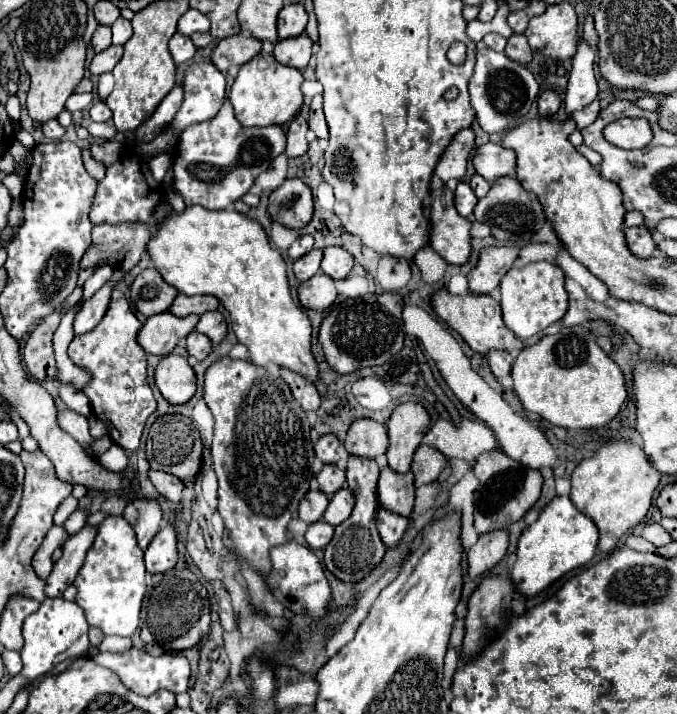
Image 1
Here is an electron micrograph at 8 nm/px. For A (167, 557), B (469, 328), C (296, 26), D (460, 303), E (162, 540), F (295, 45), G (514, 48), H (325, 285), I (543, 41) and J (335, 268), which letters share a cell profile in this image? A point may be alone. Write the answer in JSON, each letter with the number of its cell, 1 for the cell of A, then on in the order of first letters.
{"A":1,"B":2,"C":3,"D":2,"E":1,"F":4,"G":5,"H":6,"I":7,"J":8}

